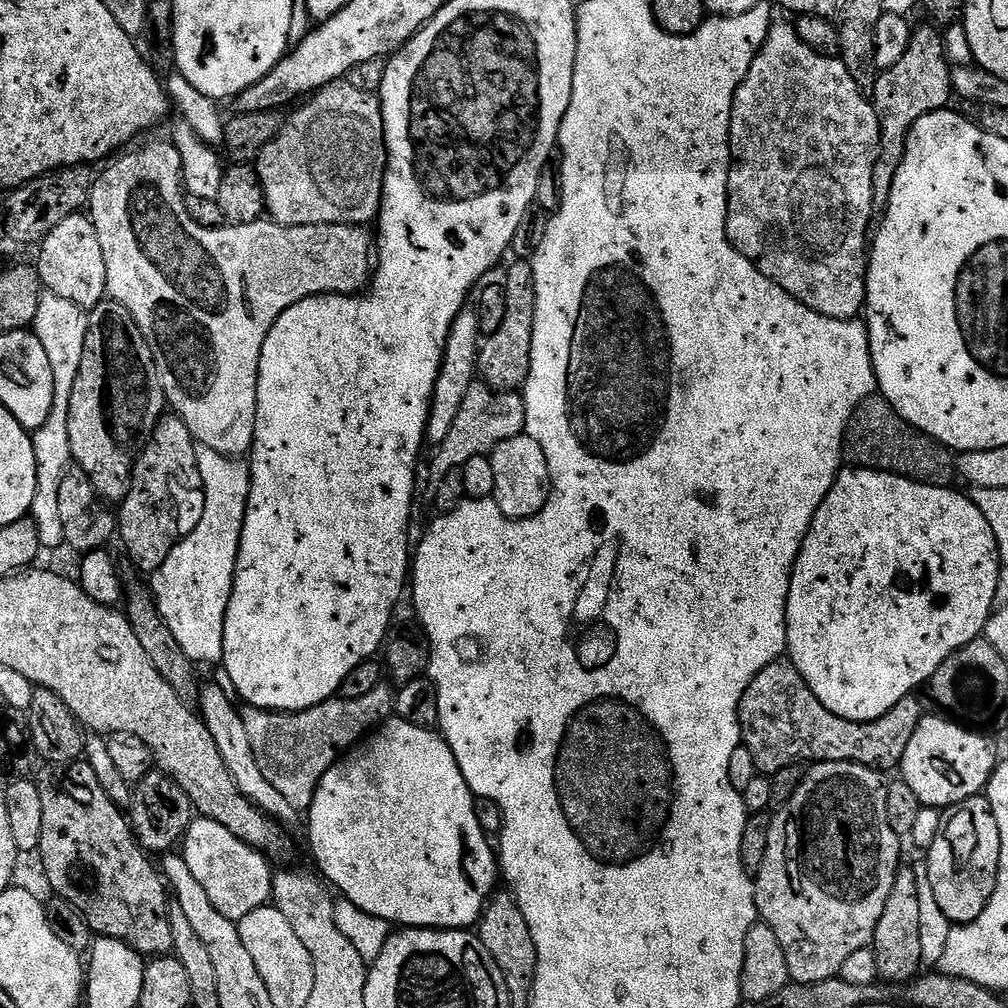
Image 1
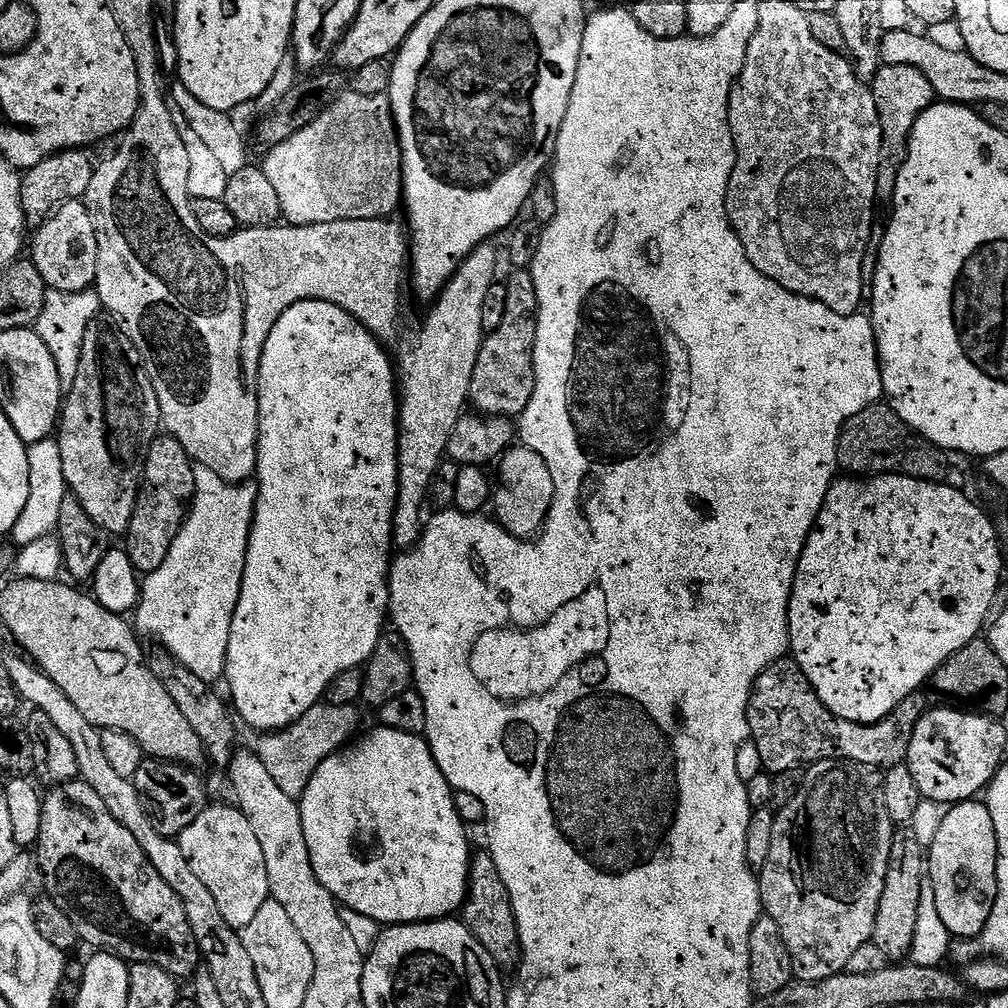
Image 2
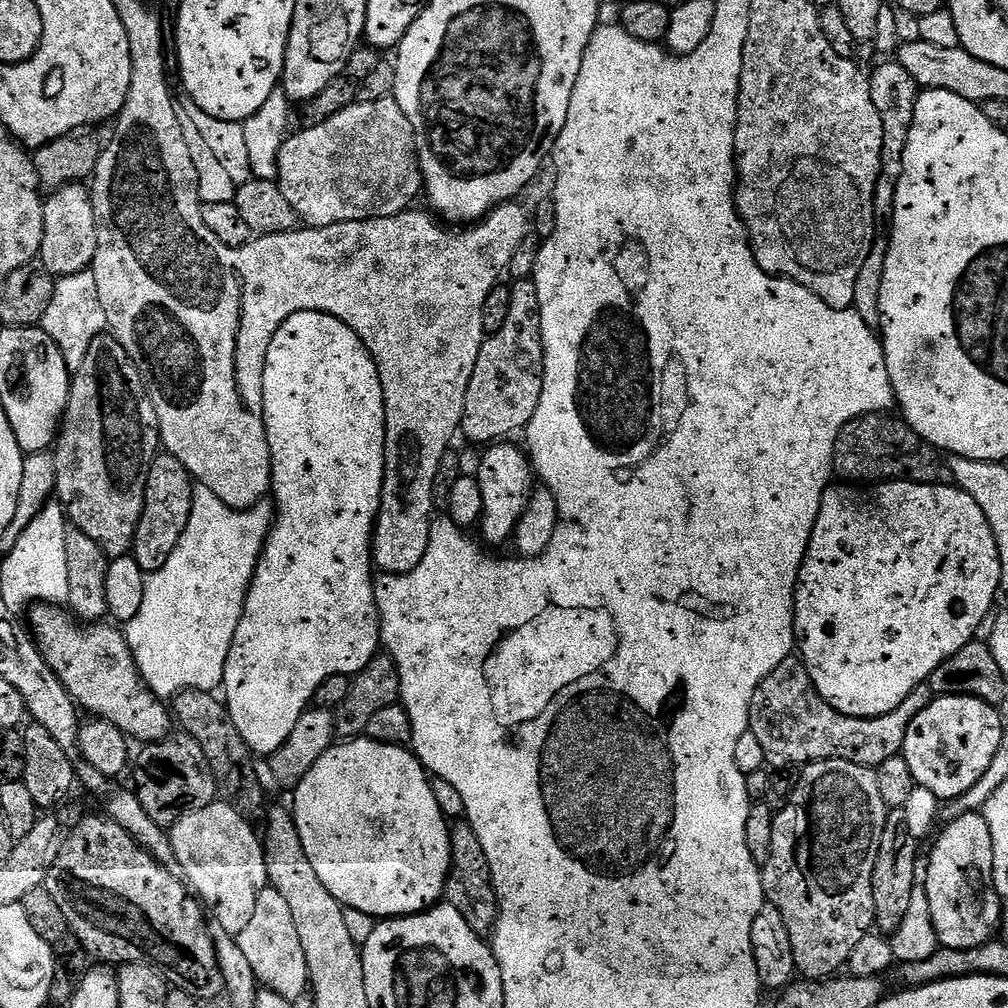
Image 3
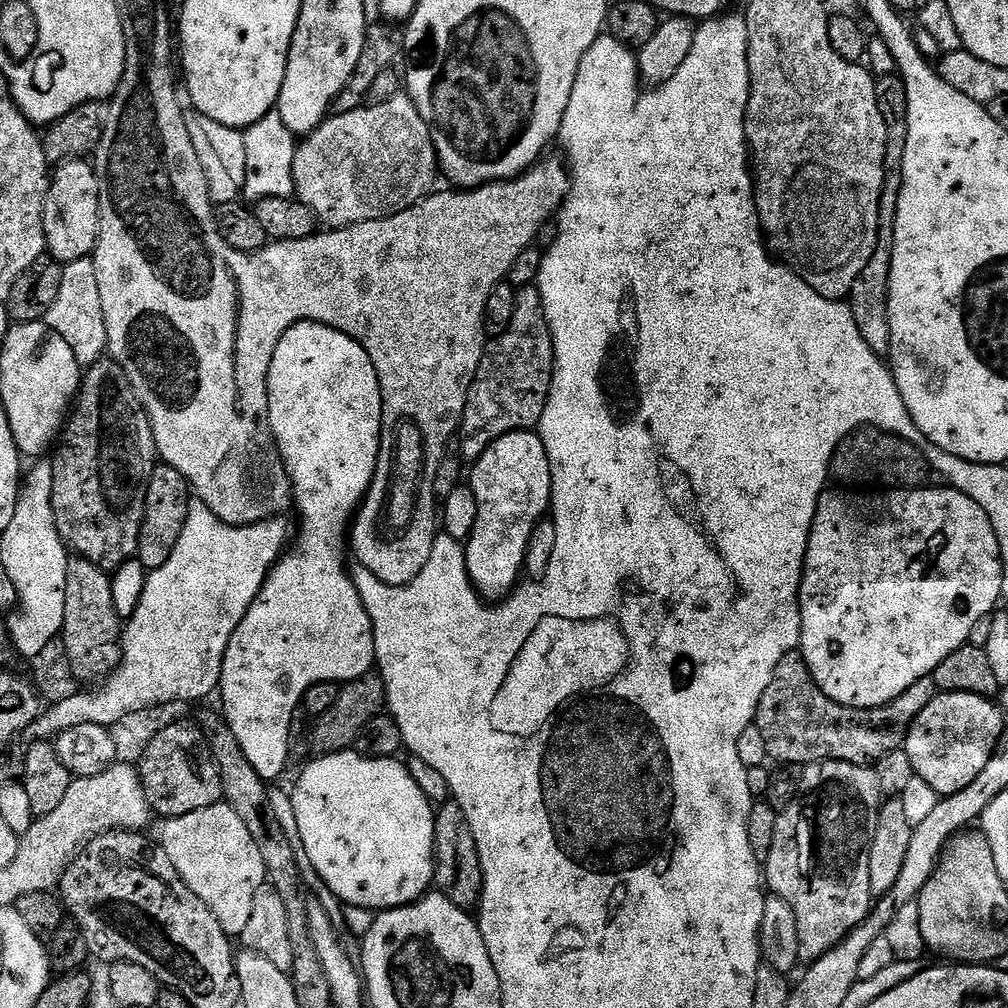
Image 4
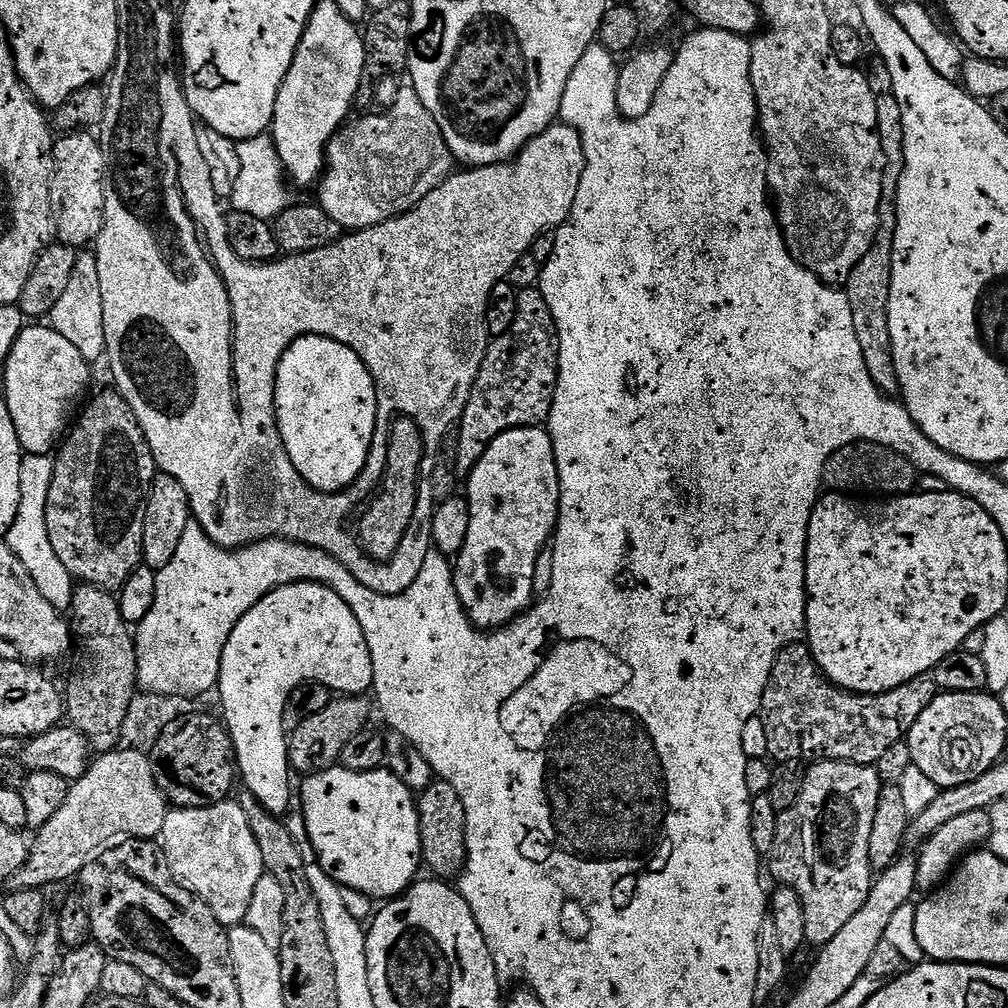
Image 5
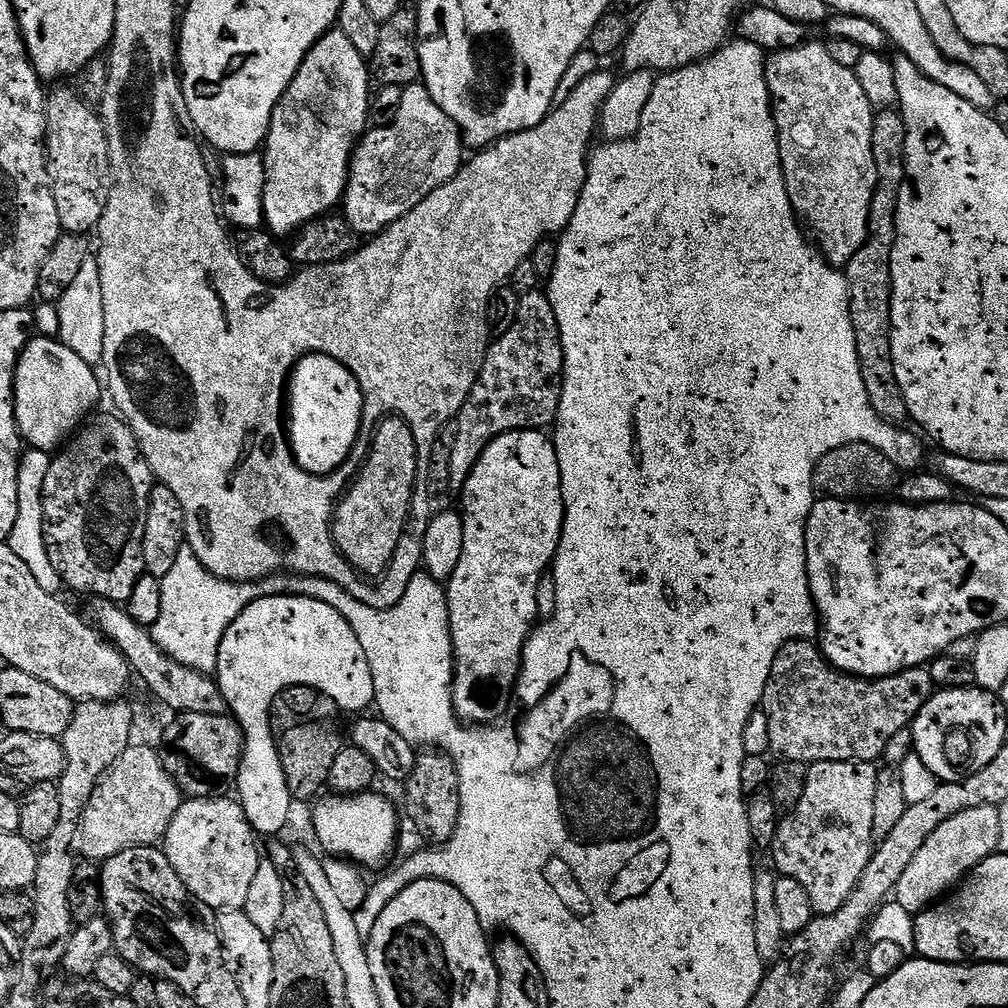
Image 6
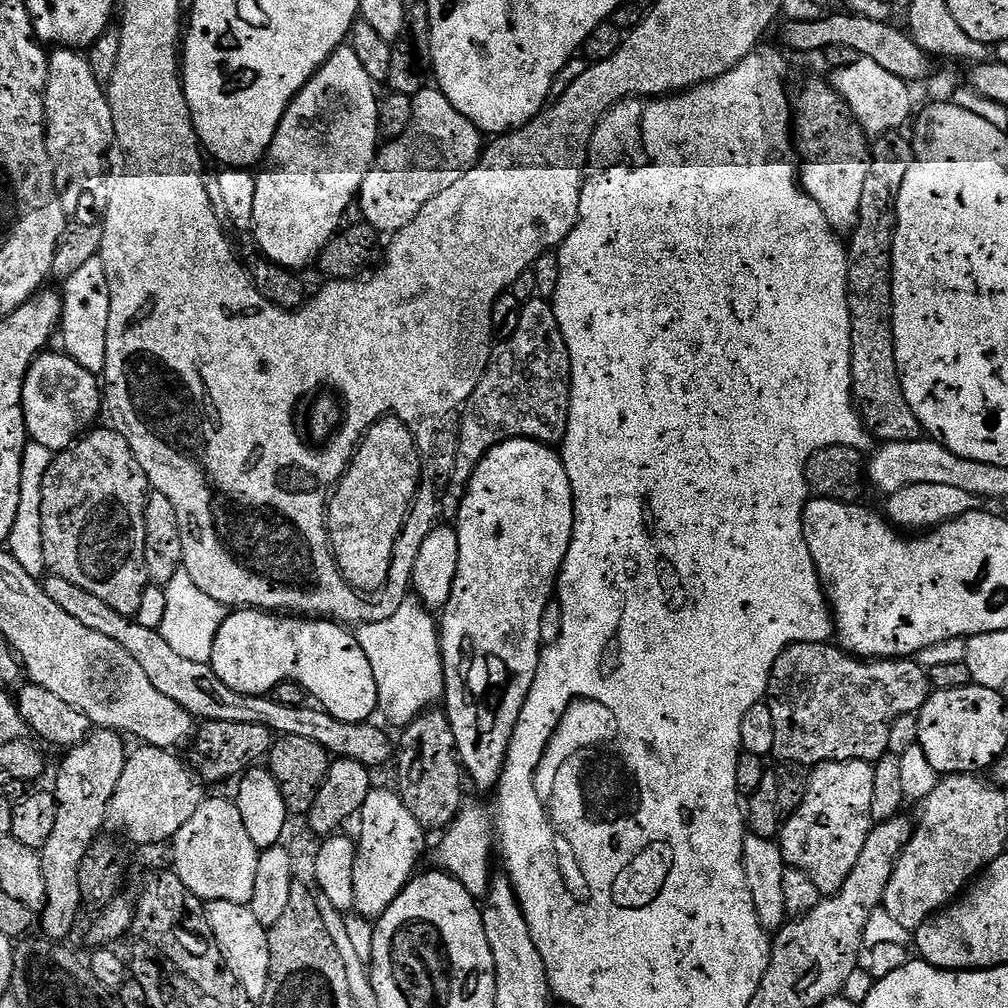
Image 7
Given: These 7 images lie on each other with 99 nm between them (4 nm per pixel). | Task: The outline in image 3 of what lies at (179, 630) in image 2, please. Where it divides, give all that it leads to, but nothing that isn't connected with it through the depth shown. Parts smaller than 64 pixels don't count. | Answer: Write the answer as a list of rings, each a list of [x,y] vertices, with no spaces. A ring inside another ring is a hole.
[[[205,484],[193,487],[190,522],[186,522],[186,530],[178,546],[174,546],[174,554],[170,554],[166,566],[145,579],[142,607],[126,624],[134,662],[144,685],[154,695],[175,698],[180,692],[189,690],[215,693],[223,685],[226,658],[230,654],[238,622],[244,613],[244,603],[275,518],[276,510],[271,499],[265,498],[252,508],[231,508]]]

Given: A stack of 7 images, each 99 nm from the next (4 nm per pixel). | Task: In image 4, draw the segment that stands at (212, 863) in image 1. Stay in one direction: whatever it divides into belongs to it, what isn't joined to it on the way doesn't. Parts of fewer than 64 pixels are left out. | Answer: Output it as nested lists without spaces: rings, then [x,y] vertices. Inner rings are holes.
[[[221,802],[165,819],[163,824],[158,840],[182,882],[210,906],[214,918],[218,918],[218,926],[229,938],[243,937],[254,907],[254,894],[265,887],[268,871],[242,818],[234,814],[230,805]]]

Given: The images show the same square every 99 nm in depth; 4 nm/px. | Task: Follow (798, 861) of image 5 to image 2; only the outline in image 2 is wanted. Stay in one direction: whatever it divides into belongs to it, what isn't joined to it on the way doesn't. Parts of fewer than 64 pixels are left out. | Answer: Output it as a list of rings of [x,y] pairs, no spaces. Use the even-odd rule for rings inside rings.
[[[819,760],[803,773],[802,783],[796,797],[784,808],[776,812],[774,822],[774,843],[770,846],[770,858],[766,866],[759,869],[760,903],[763,911],[774,922],[778,922],[778,930],[782,930],[782,942],[786,942],[786,950],[790,950],[793,977],[801,984],[817,984],[826,978],[841,975],[847,969],[852,955],[866,946],[874,934],[874,922],[878,918],[878,902],[882,902],[882,890],[886,886],[886,870],[890,862],[890,846],[894,825],[890,814],[886,814],[886,802],[882,798],[882,780],[873,769],[862,764],[849,764],[846,760]]]

